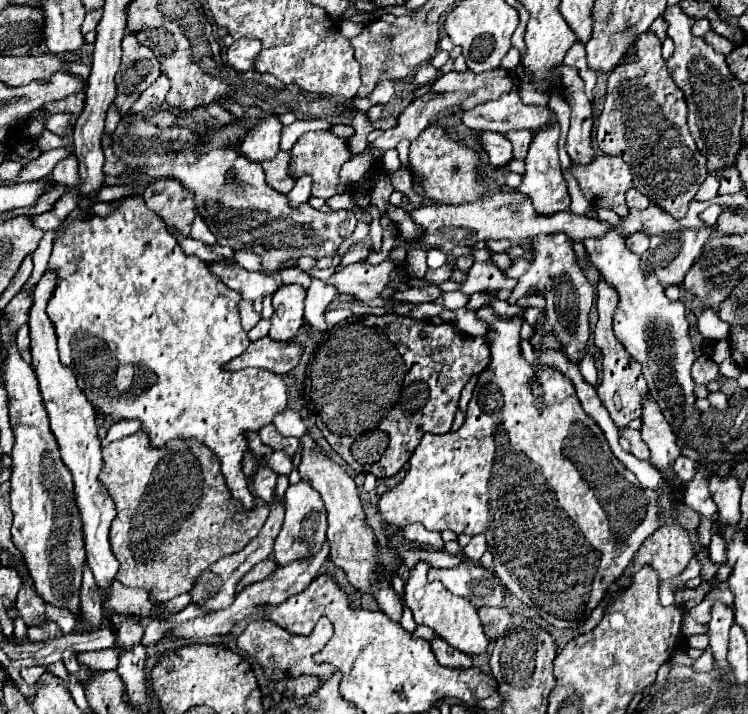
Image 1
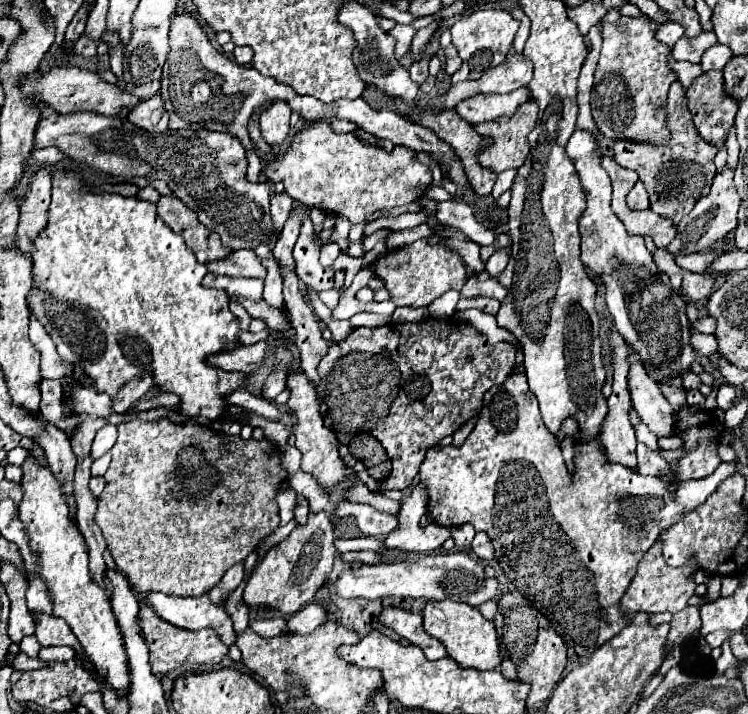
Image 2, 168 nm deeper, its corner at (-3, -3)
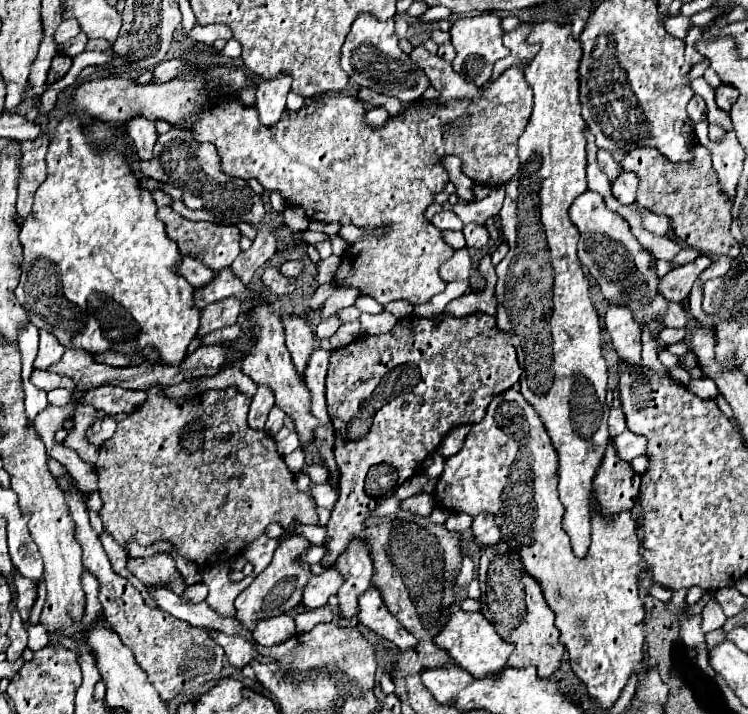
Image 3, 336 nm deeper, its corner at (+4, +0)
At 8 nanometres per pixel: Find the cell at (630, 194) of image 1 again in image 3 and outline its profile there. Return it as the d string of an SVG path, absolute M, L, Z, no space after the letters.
M622 171L618 179L612 181L612 193L624 205L632 205L636 201L636 191L638 191L638 177L634 173Z

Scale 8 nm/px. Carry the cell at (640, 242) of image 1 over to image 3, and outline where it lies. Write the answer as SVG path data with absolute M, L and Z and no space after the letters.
M720 255L720 257L718 257L718 259L716 259L716 261L698 277L698 281L700 281L700 283L706 283L708 279L720 277L720 275L722 275L726 269L730 269L730 267L732 267L732 259L730 259L728 255L724 255L724 257Z

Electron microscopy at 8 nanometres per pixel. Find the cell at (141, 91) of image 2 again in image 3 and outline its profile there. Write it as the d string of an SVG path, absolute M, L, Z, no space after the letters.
M170 59L170 61L162 61L156 69L154 69L154 79L152 83L164 83L174 79L178 73L186 71L186 63L180 59Z

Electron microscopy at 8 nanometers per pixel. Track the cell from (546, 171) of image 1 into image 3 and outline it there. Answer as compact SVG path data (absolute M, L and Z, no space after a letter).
M542 19L542 21L532 21L532 29L530 29L530 35L526 37L526 43L530 45L540 45L540 51L538 55L526 65L524 69L524 75L526 75L526 81L528 85L534 89L534 111L532 111L532 117L524 129L524 133L520 135L518 139L518 157L520 157L520 171L518 175L514 175L506 185L506 199L504 199L504 205L500 209L500 225L502 225L502 235L506 237L506 243L510 247L508 255L502 259L500 265L496 265L496 273L498 273L498 281L496 281L496 327L504 333L508 333L512 337L512 343L516 347L516 353L518 353L518 363L522 367L522 375L520 375L520 393L524 395L524 399L538 411L550 439L552 439L552 445L556 447L558 451L558 493L560 493L560 501L562 505L566 507L566 513L564 513L564 529L566 533L570 535L570 541L572 541L572 549L578 557L584 557L586 551L588 551L588 545L590 545L590 501L592 501L592 477L600 465L600 459L602 459L602 453L610 441L610 433L608 433L608 415L610 415L610 409L606 405L606 387L608 387L608 369L606 369L606 361L602 357L602 349L600 349L600 323L598 323L598 315L590 303L590 297L588 297L588 279L580 267L580 261L576 257L576 245L578 245L578 239L580 239L580 233L576 231L574 223L570 221L568 217L568 209L572 205L572 201L582 195L586 189L588 189L588 183L586 183L586 137L582 133L582 129L586 127L582 115L580 115L580 99L578 99L578 85L580 85L580 75L578 75L578 65L580 65L580 55L582 55L582 43L576 41L572 37L572 23L556 23L556 21L548 21L548 19Z

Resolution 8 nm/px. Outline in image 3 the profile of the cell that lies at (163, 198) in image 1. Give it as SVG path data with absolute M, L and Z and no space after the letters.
M160 207L158 219L166 225L168 237L178 243L178 249L182 255L198 259L200 263L204 263L212 271L228 269L240 253L240 231L238 231L238 227L218 225L218 223L210 223L210 221L190 221L190 219L184 219L182 215L174 213L172 207Z

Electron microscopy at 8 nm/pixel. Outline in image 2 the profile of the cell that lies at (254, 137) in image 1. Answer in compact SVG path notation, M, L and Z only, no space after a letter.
M283 100L271 102L261 110L259 122L261 122L261 134L267 140L269 146L281 146L281 142L289 134L289 116L291 108Z

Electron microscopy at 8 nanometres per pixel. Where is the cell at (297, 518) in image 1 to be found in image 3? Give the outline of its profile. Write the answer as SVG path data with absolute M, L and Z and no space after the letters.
M292 535L280 543L280 547L274 551L272 563L258 577L254 577L254 581L236 597L236 609L238 609L236 619L242 621L244 627L252 631L258 621L288 613L302 603L302 587L312 577L310 565L306 565L300 559L308 549L310 549L310 541L304 535Z

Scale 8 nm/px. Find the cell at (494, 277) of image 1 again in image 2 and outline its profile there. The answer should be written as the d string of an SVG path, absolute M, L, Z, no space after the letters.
M499 248L499 250L501 250L501 252L495 252L495 254L487 260L487 272L489 272L491 276L501 274L501 272L505 270L507 262L509 262L509 254L503 252L503 248Z

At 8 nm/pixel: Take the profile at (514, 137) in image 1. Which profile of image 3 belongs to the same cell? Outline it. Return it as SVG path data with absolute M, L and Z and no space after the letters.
M522 63L510 67L498 81L486 85L478 103L442 101L436 107L424 107L420 101L418 105L410 105L410 111L400 115L400 119L388 119L382 129L370 129L364 119L364 105L346 95L324 95L300 111L284 111L276 125L266 127L258 121L258 111L244 107L236 97L226 97L224 103L220 101L218 105L208 103L206 87L200 77L192 81L172 79L162 85L138 85L122 77L94 79L78 85L70 95L70 103L100 121L124 123L136 115L144 115L148 119L166 119L174 125L182 125L194 131L196 141L216 145L226 175L240 179L256 177L264 189L280 191L288 205L302 207L308 219L336 223L336 219L348 217L358 227L388 225L390 231L384 237L364 237L342 255L342 265L334 281L338 285L352 285L360 289L360 295L370 295L382 305L396 299L420 305L446 289L446 281L440 279L438 269L454 255L454 249L442 239L440 229L422 217L432 197L440 193L448 181L448 173L436 161L444 155L458 155L462 159L462 171L474 183L490 187L504 185L520 169L516 145L532 113L532 89L524 79Z

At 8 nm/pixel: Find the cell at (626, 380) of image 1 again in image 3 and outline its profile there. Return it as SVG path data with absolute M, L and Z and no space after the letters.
M610 441L604 459L596 471L594 493L604 515L614 515L624 509L632 509L638 499L640 475L632 471L632 465L620 459L614 443Z

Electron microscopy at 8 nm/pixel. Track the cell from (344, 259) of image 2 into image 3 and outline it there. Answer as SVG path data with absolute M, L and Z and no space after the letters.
M360 295L354 301L354 307L360 309L362 313L380 313L382 311L382 305L378 301L374 301L372 297L368 297L368 295Z

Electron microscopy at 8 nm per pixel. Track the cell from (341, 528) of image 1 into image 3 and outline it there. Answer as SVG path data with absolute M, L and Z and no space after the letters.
M262 303L262 305L254 307L252 323L254 323L254 333L256 333L256 343L254 343L252 351L242 357L242 371L254 383L268 385L274 391L276 405L280 409L284 409L284 413L294 421L294 427L296 427L296 433L300 437L302 447L314 445L316 443L314 431L316 431L318 419L312 415L312 409L310 409L310 399L312 399L310 391L308 391L306 383L302 381L302 377L296 373L294 363L292 363L292 359L288 355L288 349L284 345L284 327L280 323L280 317L270 313L268 303Z

